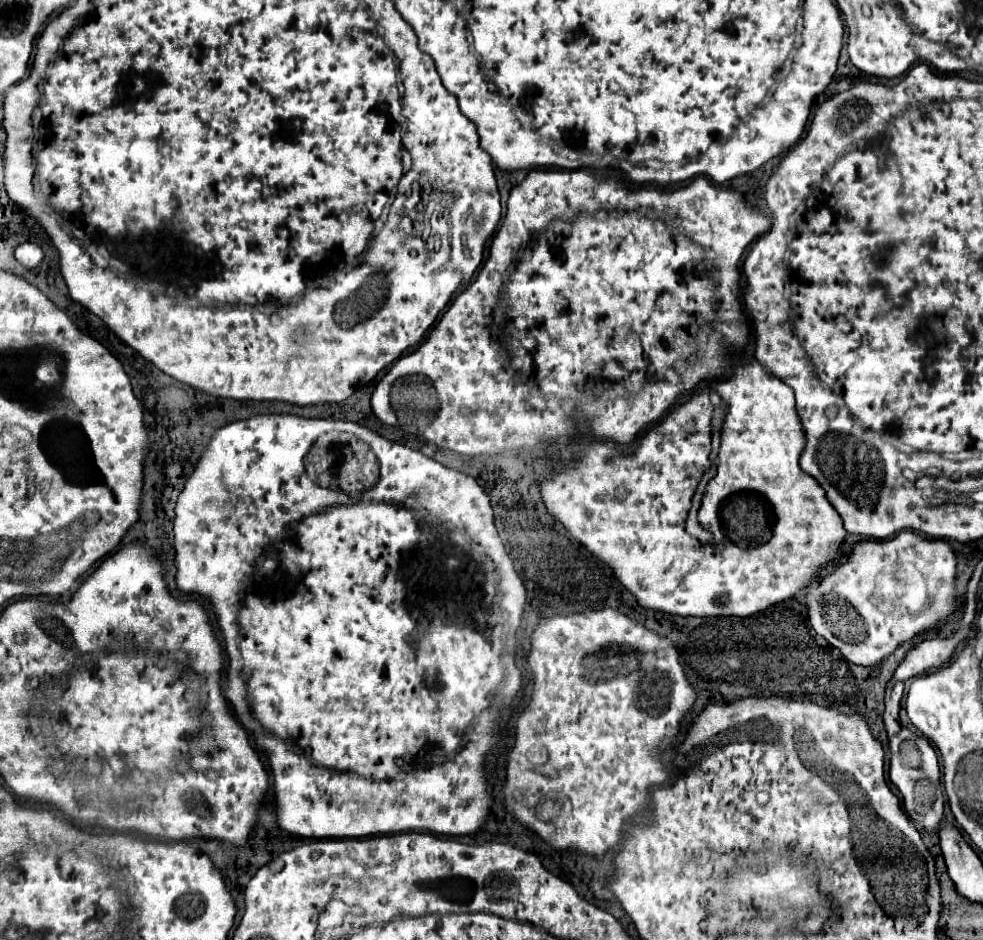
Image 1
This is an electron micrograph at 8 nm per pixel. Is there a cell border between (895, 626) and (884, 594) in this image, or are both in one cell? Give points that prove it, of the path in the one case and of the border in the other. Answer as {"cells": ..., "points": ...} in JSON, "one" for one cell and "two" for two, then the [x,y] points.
{"cells":"one","points":[[897,609]]}

